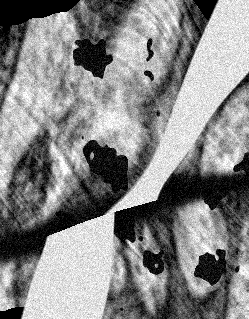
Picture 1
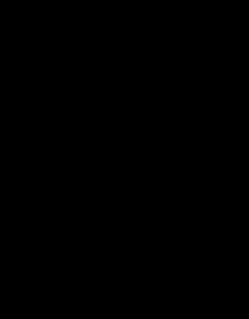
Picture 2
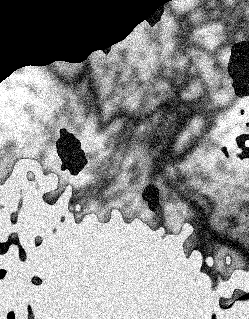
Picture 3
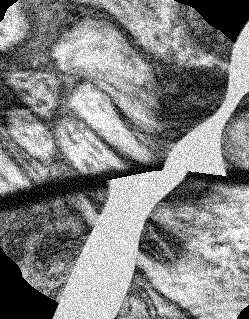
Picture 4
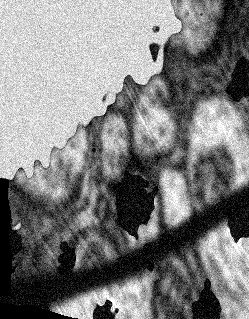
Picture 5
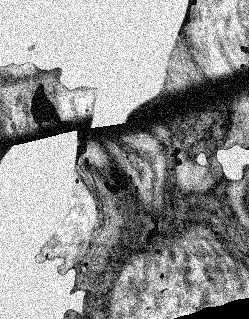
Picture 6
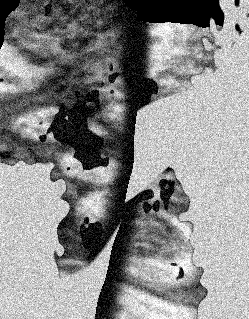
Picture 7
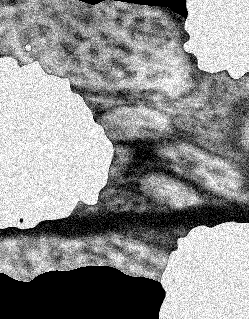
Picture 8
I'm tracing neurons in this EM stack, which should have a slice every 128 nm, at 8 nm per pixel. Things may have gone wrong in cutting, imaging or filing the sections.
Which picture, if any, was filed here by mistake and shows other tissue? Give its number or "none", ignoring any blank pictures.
3

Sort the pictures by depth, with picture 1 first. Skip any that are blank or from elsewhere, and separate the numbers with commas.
1, 4, 5, 6, 8, 7

